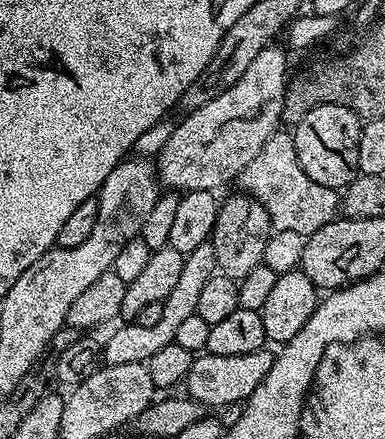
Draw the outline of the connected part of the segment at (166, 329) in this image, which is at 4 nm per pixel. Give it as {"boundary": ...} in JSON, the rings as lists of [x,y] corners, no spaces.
{"boundary":[[[212,242],[199,245],[190,255],[185,256],[185,264],[176,283],[175,289],[163,301],[163,317],[159,317],[159,322],[150,327],[130,326],[130,331],[113,331],[109,335],[109,340],[103,343],[103,359],[108,366],[131,365],[132,363],[146,364],[148,359],[153,357],[159,349],[168,343],[174,342],[179,325],[187,317],[196,315],[199,305],[199,296],[203,293],[203,288],[207,286],[207,281],[217,271],[217,262],[213,252]]]}

